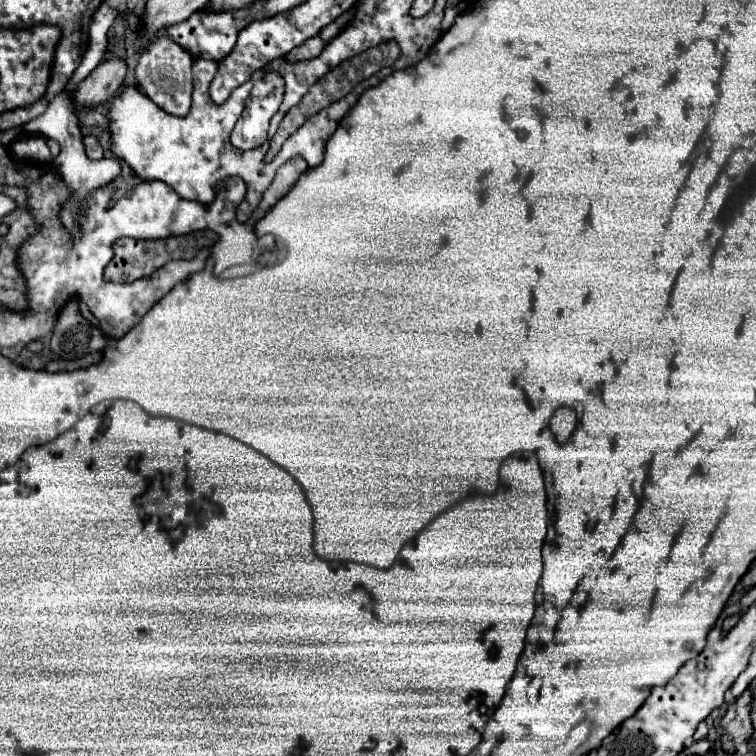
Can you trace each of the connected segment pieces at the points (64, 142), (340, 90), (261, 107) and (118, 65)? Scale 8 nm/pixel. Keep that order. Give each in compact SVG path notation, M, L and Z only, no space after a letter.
M60 91L56 93L50 103L48 103L48 109L46 113L42 113L40 117L28 121L24 125L26 131L30 133L40 133L44 137L50 137L50 139L56 139L60 143L60 155L56 157L56 165L58 165L58 171L62 175L62 179L66 181L66 185L74 191L74 197L70 201L70 205L66 205L66 209L60 213L60 219L64 223L64 227L72 233L72 235L78 235L78 227L76 227L76 219L78 219L78 205L84 201L84 195L90 195L90 191L98 189L100 185L106 185L110 183L112 179L116 179L120 175L120 163L116 159L100 159L100 161L92 161L86 157L84 153L84 145L82 145L82 133L80 133L80 127L78 127L78 117L76 117L76 103L72 99L72 93L68 91Z
M388 41L388 43L384 43L384 51L382 51L382 47L370 47L370 49L366 49L366 51L362 51L360 55L356 55L356 57L352 57L352 59L348 59L348 61L344 61L342 65L338 65L338 67L334 67L332 71L328 71L316 85L312 85L310 87L310 91L302 97L302 101L296 105L296 107L292 107L288 113L286 113L286 117L282 119L282 123L280 123L280 127L278 127L278 131L276 131L276 135L272 137L272 141L270 141L270 149L268 149L268 153L266 153L266 161L272 161L274 159L274 155L280 151L280 147L282 147L282 143L308 119L308 117L312 117L312 115L316 115L318 111L322 111L322 109L326 109L328 105L332 105L332 103L336 103L336 101L340 101L340 99L344 99L360 81L364 81L366 79L366 75L370 77L372 73L376 73L376 71L380 71L382 67L386 67L386 65L392 65L394 61L396 61L396 57L400 55L400 49L398 49L398 45L394 45L392 41Z
M264 73L264 77L254 83L254 89L252 89L248 101L246 101L246 107L244 107L236 127L232 131L232 145L242 149L242 151L260 147L266 141L268 123L270 123L274 111L278 111L282 99L284 99L284 79L278 73Z
M120 57L102 61L76 89L76 103L78 105L98 105L110 99L124 81L126 75L126 61Z

